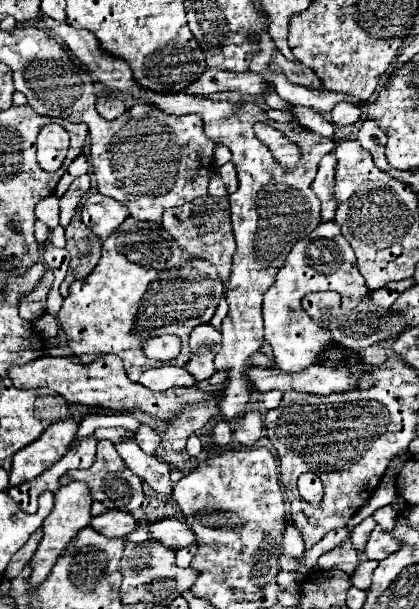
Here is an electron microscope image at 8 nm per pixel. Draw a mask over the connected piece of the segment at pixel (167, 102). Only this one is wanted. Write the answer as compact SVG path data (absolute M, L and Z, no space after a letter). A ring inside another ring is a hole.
M40 16L38 26L54 36L60 38L68 50L80 60L80 64L98 78L108 88L128 92L148 104L154 104L162 112L168 112L172 116L184 116L184 114L198 114L204 122L204 134L220 144L230 148L232 162L238 172L238 190L228 196L230 200L230 216L232 216L232 230L236 238L236 254L232 262L232 274L226 290L226 298L230 304L228 316L222 322L222 350L214 358L216 370L226 370L228 378L224 382L224 388L218 394L218 408L222 416L230 422L240 420L248 406L250 406L250 394L252 384L248 378L248 370L252 368L250 356L260 352L264 344L264 322L262 322L262 298L264 292L274 284L276 274L280 266L284 264L288 252L292 246L308 236L320 220L320 200L310 190L310 184L316 176L318 162L332 152L334 140L324 138L308 128L302 128L298 122L286 122L278 124L276 128L282 130L290 140L296 140L302 148L302 160L296 166L296 170L280 170L278 164L274 164L272 154L268 148L254 136L252 124L254 122L270 122L262 108L254 102L228 102L228 100L212 100L208 96L188 96L186 92L170 92L160 94L152 90L144 90L136 78L132 76L132 68L126 60L110 56L96 40L96 36L88 30L78 30L70 26L68 22L58 22L48 16Z

